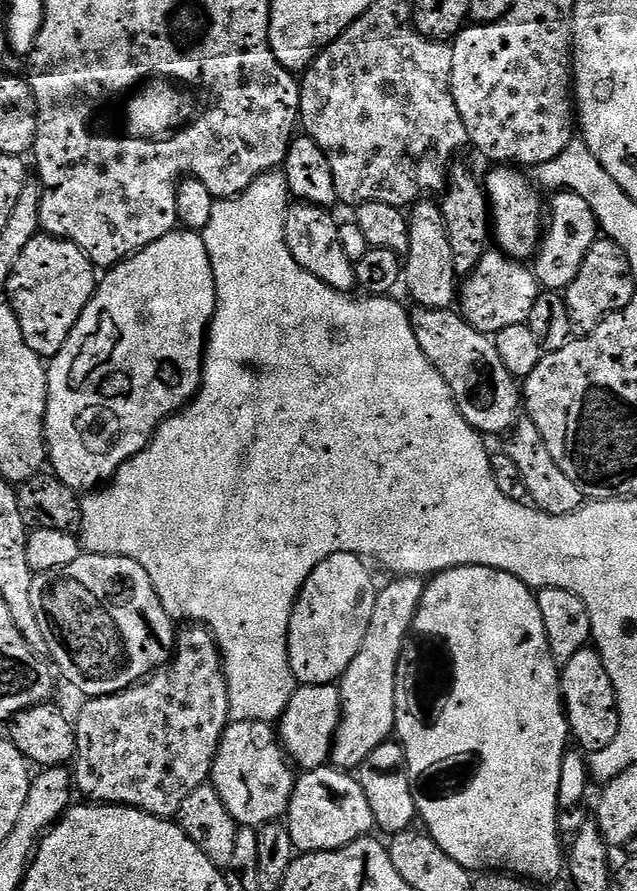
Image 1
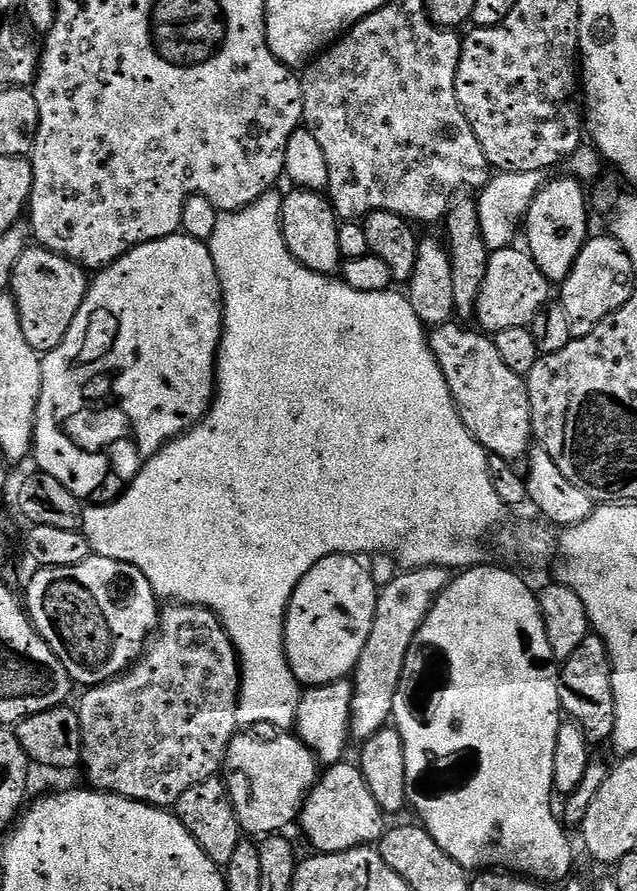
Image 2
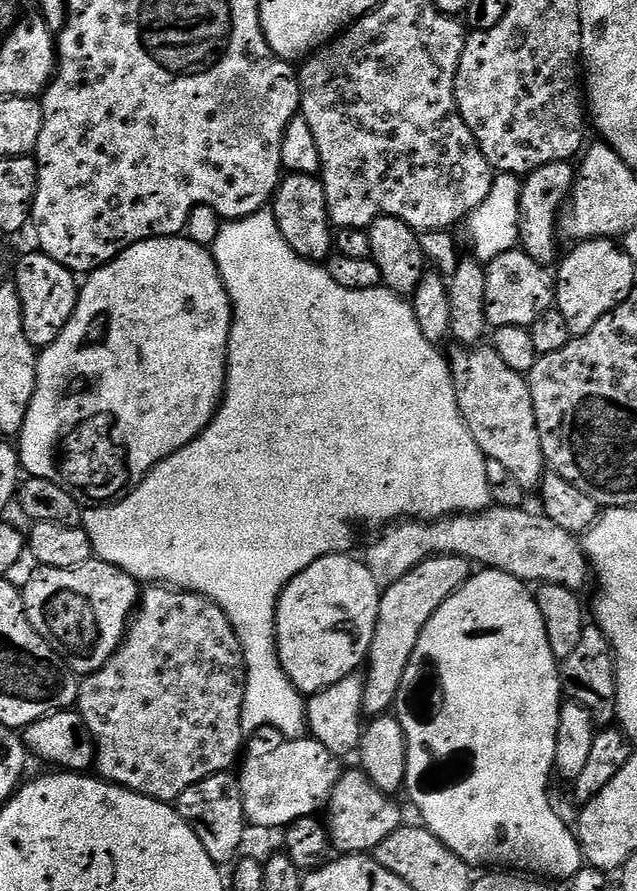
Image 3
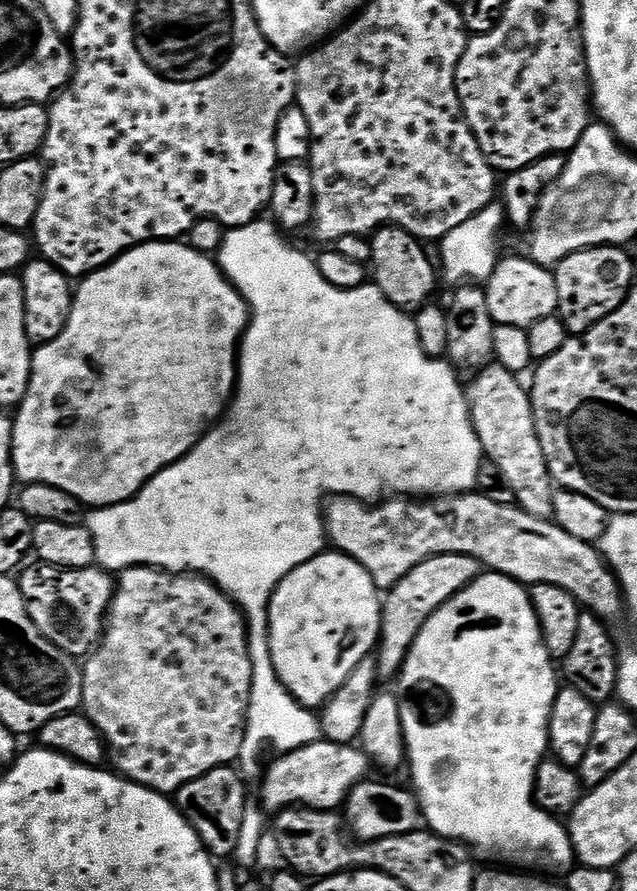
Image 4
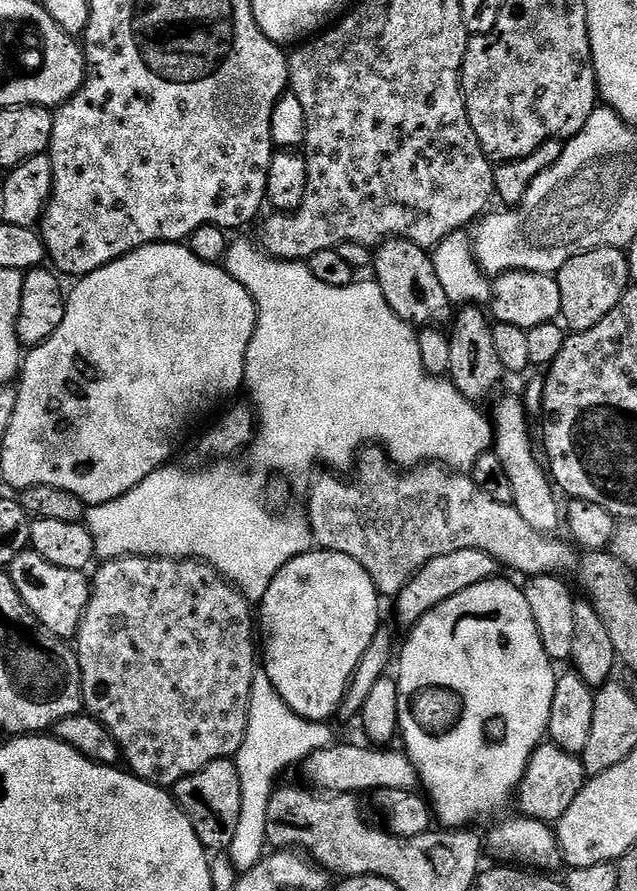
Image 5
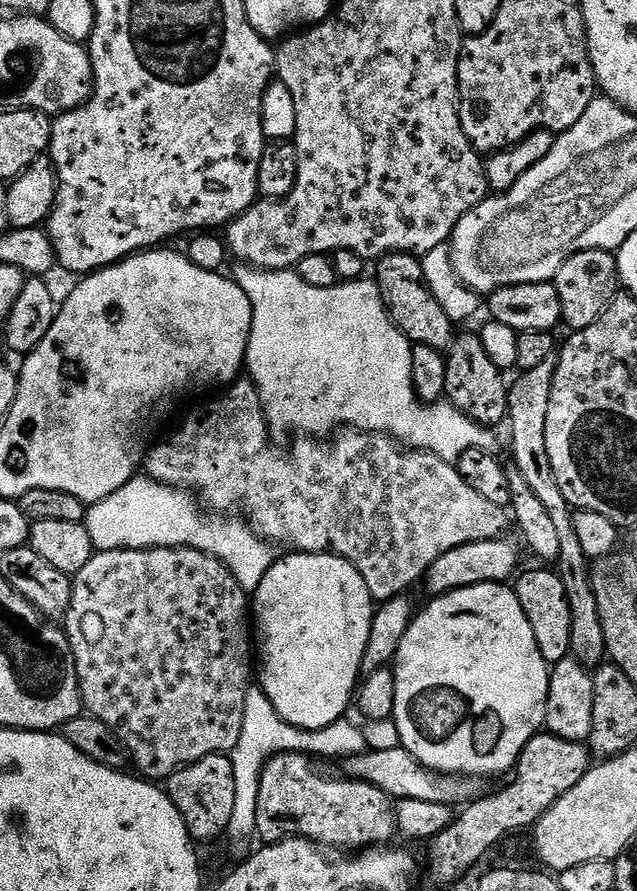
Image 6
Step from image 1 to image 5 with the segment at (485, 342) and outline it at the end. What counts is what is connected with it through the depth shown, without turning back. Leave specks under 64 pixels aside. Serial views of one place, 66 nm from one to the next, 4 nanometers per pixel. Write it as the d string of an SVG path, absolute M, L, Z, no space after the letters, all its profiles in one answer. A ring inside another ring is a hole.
M516 396L502 397L497 402L496 409L490 412L490 423L494 433L494 451L502 461L506 475L510 477L510 486L514 490L512 504L518 514L522 514L522 519L527 525L534 526L534 530L545 534L559 533L559 528L560 531L562 528L562 504L556 501L553 481L546 475L542 464L540 469L540 464L536 461L532 436L528 433L528 412L524 409L523 402Z

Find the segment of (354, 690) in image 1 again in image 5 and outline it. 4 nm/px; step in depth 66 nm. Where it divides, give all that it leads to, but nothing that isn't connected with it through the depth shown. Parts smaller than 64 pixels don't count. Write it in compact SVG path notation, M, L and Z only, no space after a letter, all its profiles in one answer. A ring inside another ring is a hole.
M454 550L454 554L442 554L426 562L426 566L422 566L422 570L418 570L418 574L414 574L414 578L410 578L410 582L406 582L406 586L394 598L397 622L404 630L410 630L422 617L430 614L434 606L446 602L446 598L454 598L454 594L462 594L462 590L478 586L478 582L497 579L496 571L496 559L482 550Z

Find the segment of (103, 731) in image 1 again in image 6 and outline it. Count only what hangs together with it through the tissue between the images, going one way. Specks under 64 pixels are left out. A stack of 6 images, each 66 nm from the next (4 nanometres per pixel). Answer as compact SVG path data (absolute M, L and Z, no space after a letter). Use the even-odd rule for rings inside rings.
M123 548L122 550L110 550L109 552L96 552L90 562L86 562L86 566L82 566L82 570L77 572L72 580L72 597L70 598L70 606L62 620L63 627L66 629L68 645L72 648L72 657L76 663L76 673L78 674L78 682L80 683L80 698L83 707L86 709L87 715L94 719L100 719L113 731L114 735L121 741L127 755L130 757L131 763L136 763L135 771L139 773L143 779L149 782L164 782L168 777L173 776L178 769L186 767L188 764L198 762L207 756L218 756L221 754L231 754L234 746L238 746L238 738L242 738L242 718L246 714L246 694L250 687L250 681L254 676L254 640L250 635L250 596L242 590L242 586L238 582L238 578L228 567L225 566L218 558L214 558L210 554L206 554L202 550L194 550L193 548Z

